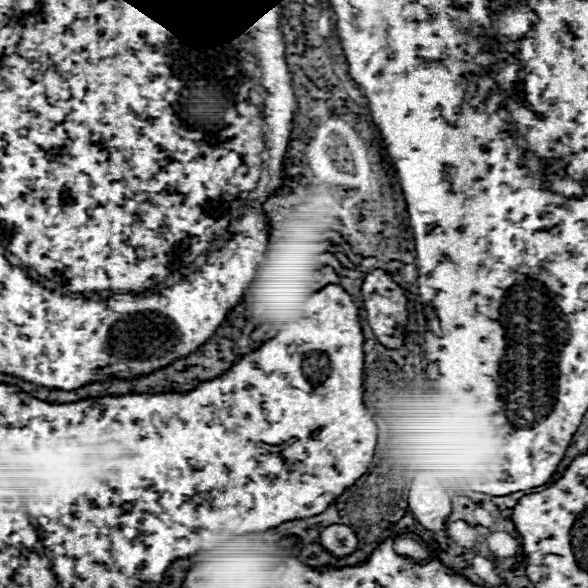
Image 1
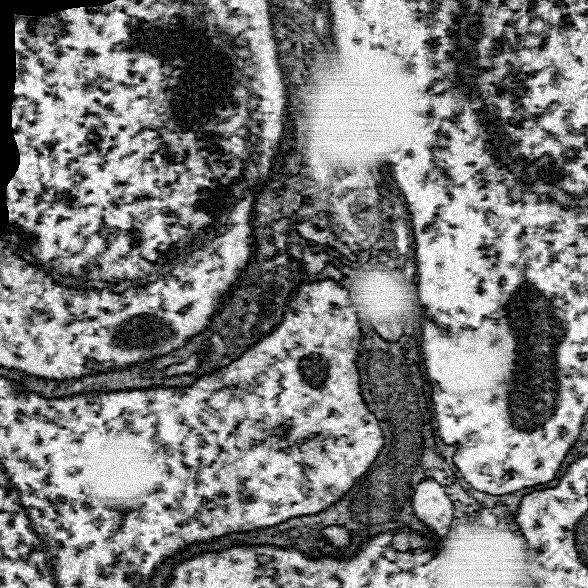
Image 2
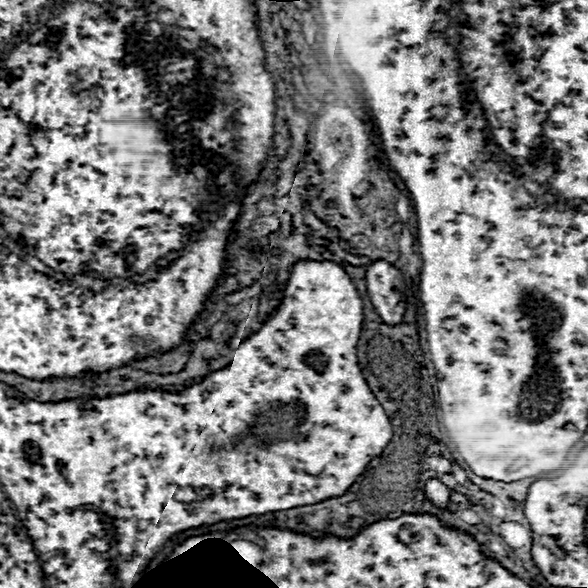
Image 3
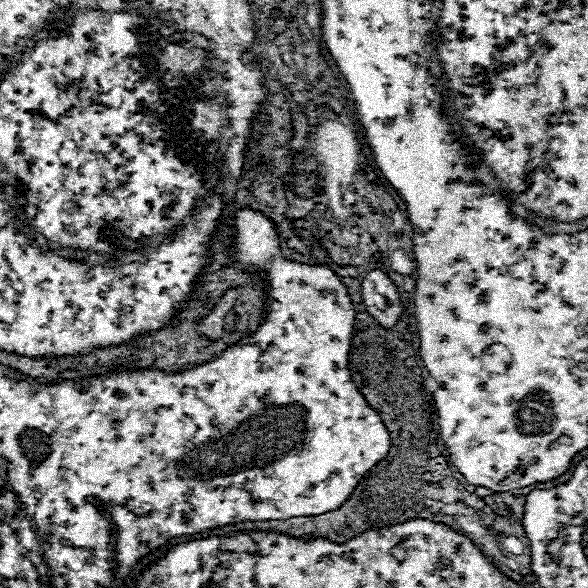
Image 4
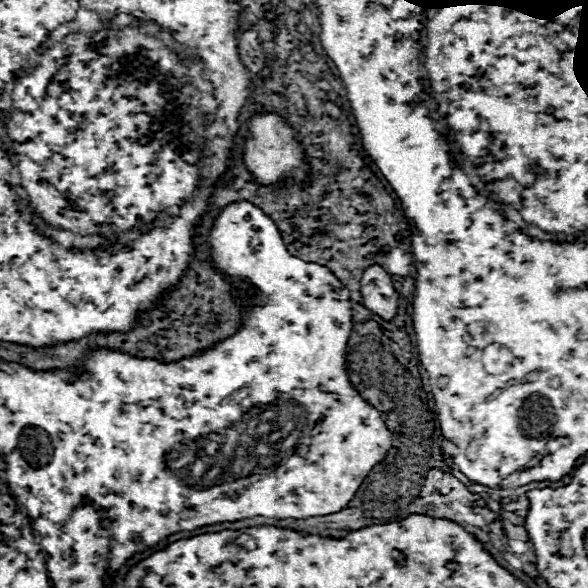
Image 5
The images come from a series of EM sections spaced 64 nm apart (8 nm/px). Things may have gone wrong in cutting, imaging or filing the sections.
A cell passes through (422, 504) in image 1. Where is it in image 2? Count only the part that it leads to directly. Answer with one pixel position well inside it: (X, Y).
(430, 501)

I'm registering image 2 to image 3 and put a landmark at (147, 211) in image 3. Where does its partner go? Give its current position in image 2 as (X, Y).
(152, 200)

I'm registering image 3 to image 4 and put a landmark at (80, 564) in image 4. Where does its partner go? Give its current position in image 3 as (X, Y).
(75, 575)

